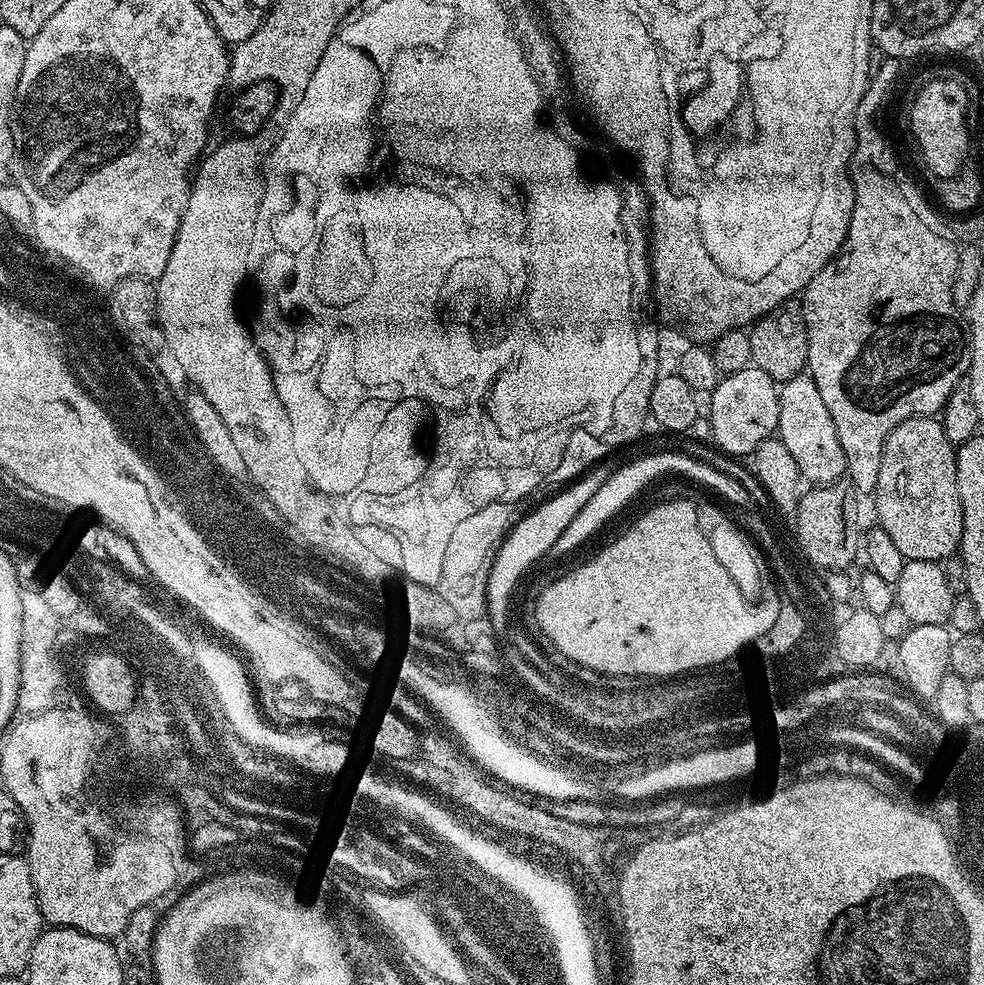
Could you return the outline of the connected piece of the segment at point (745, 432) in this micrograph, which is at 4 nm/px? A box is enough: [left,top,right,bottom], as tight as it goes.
[706,366,780,457]

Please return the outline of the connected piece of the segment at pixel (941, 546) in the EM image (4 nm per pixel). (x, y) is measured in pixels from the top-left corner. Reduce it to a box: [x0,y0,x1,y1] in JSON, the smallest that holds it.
[874,416,962,562]

